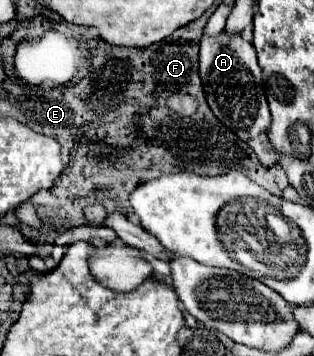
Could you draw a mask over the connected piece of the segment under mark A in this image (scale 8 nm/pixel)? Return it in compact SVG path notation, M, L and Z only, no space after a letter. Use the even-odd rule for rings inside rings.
M225 31L217 37L203 37L199 53L199 77L203 83L207 103L215 117L257 153L257 159L263 167L275 165L277 151L273 149L267 137L271 113L267 107L261 69L257 65L253 45L247 43L241 35L229 37Z

